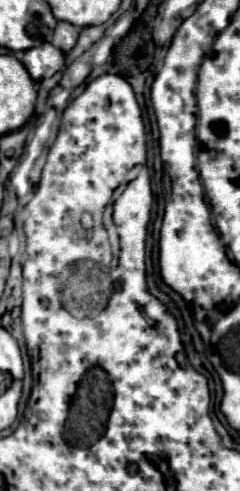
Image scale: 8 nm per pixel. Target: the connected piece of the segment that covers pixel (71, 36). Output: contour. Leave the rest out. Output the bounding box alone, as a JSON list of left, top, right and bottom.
[51,22,79,52]

